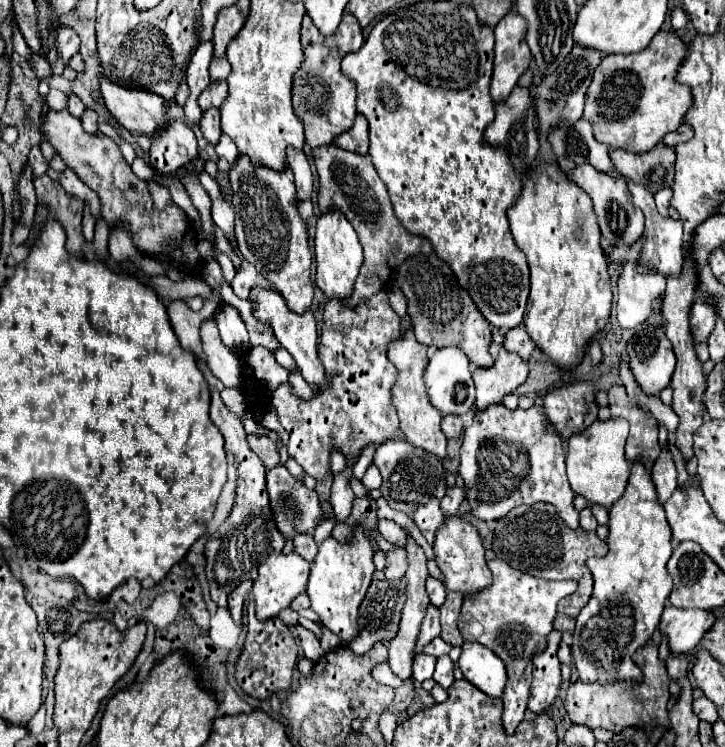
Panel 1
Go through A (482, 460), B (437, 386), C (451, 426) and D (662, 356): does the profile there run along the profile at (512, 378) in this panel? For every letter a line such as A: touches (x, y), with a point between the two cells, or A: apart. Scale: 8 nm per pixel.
A: touches (489, 405)
B: touches (474, 386)
C: apart
D: apart

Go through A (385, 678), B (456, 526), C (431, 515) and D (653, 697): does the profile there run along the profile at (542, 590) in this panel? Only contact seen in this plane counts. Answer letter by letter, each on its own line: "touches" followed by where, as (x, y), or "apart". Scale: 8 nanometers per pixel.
A: apart
B: touches (485, 587)
C: apart
D: apart

